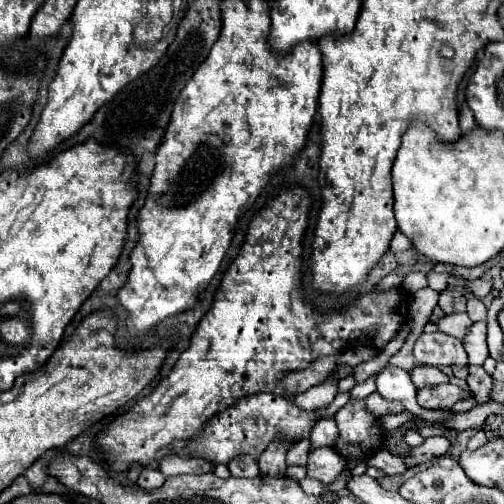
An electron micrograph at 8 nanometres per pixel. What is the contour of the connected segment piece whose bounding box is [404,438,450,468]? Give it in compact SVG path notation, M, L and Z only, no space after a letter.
M426 438L422 446L410 448L412 454L410 454L410 456L404 456L404 462L412 468L412 466L430 462L430 460L446 454L448 448L450 448L450 442L448 442L446 438Z

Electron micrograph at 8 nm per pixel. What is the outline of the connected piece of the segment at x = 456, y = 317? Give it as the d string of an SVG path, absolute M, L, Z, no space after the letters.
M462 312L462 314L448 314L448 316L442 316L440 320L436 320L434 326L436 326L438 332L452 334L456 338L464 338L466 330L472 326L472 320L468 318L466 312Z

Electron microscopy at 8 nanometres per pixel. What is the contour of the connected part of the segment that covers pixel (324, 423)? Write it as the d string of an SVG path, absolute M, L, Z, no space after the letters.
M320 418L320 422L316 422L316 426L312 428L312 448L318 448L318 446L334 446L334 440L338 436L338 430L336 430L336 422L334 418Z

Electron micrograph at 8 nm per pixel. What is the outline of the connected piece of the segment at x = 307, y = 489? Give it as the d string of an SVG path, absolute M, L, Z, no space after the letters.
M310 478L300 480L300 488L304 490L304 494L312 494L312 496L324 492L324 484L320 484L320 482L316 482L316 480L310 480Z

